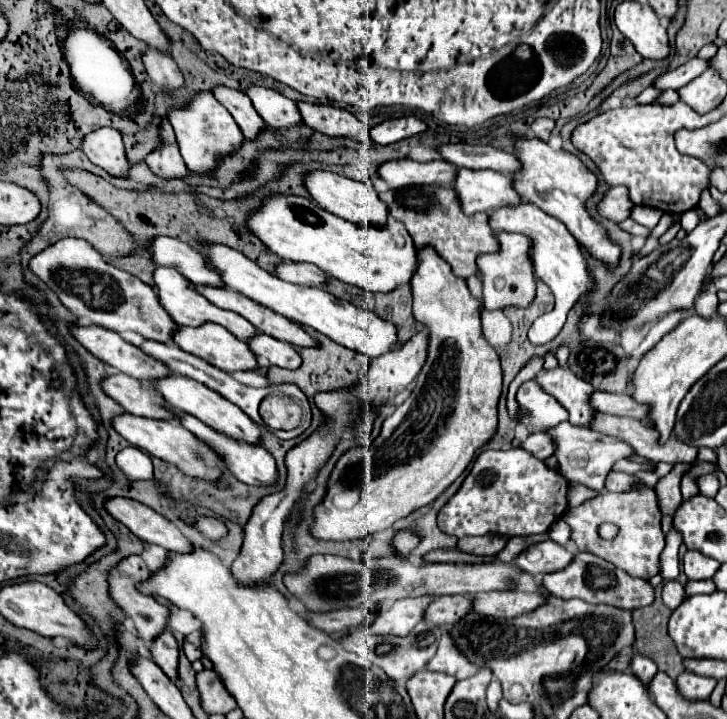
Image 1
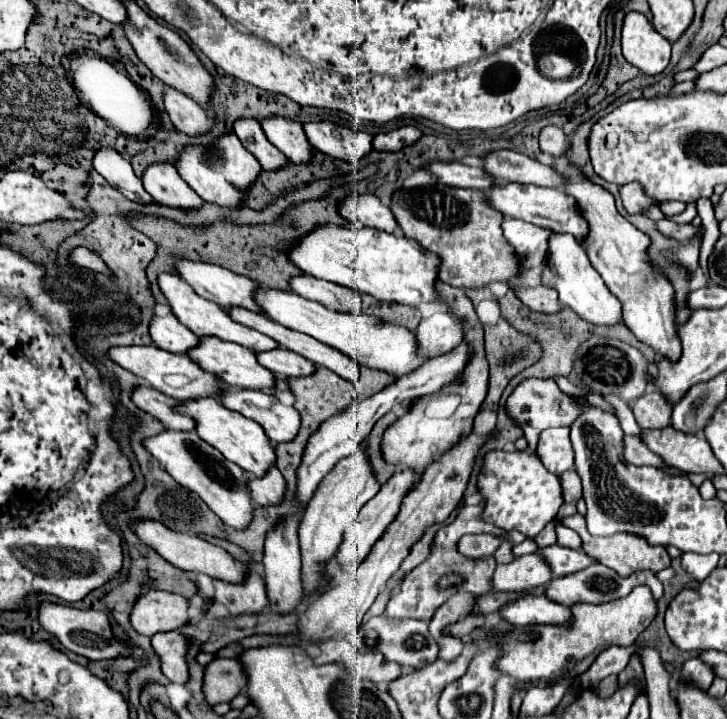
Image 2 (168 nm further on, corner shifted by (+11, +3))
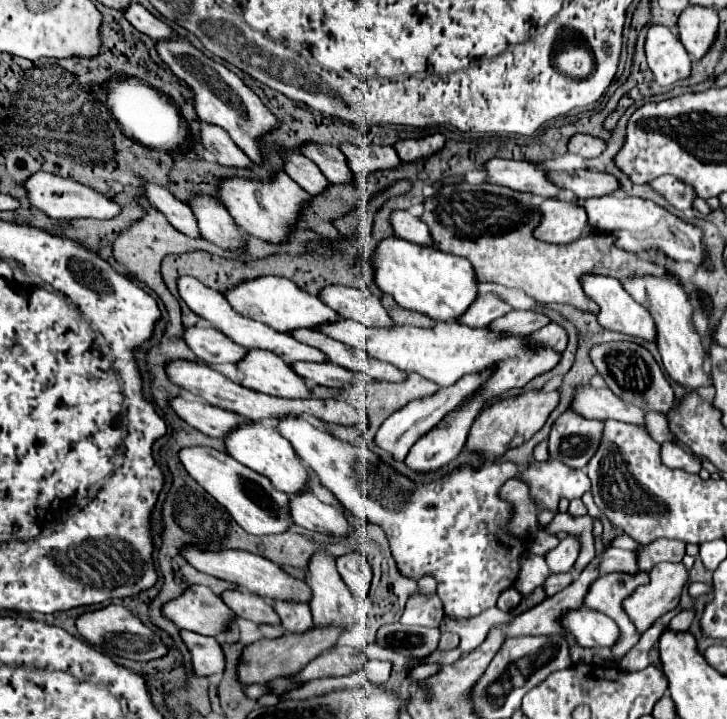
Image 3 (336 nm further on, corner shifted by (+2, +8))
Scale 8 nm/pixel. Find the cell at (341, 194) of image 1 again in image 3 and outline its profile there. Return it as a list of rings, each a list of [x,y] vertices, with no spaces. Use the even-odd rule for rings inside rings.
[[[393,210],[389,214],[389,222],[391,222],[393,232],[399,238],[405,238],[409,242],[417,242],[417,244],[431,246],[431,238],[429,238],[427,226],[419,218],[411,216],[409,212],[405,212],[405,210]]]

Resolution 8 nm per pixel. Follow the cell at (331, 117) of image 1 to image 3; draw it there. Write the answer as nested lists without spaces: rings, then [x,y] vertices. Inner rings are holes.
[[[343,142],[343,144],[339,144],[339,150],[347,156],[349,168],[357,174],[363,174],[363,176],[367,176],[375,170],[387,170],[387,168],[401,164],[393,146],[373,144],[369,148],[359,148],[351,142]]]

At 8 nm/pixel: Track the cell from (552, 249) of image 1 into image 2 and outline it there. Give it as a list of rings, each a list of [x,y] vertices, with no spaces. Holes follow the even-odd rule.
[[[554,233],[550,239],[548,249],[548,265],[542,275],[542,283],[548,287],[554,287],[560,293],[560,303],[564,307],[570,307],[576,311],[584,321],[594,325],[618,325],[622,323],[622,305],[620,301],[610,293],[606,283],[602,283],[602,277],[596,273],[596,269],[590,267],[588,255],[582,249],[582,245],[572,235]]]

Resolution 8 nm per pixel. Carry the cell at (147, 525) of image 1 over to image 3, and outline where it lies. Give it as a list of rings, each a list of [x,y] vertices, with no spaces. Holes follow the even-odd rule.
[[[185,546],[181,550],[181,556],[199,572],[209,574],[209,576],[217,576],[221,580],[227,580],[231,584],[237,584],[239,588],[245,588],[247,592],[251,590],[253,594],[259,594],[263,598],[269,596],[269,600],[273,598],[285,598],[285,600],[301,600],[301,602],[309,602],[309,586],[303,580],[297,580],[293,576],[289,576],[287,572],[283,572],[277,564],[273,564],[271,560],[245,552],[245,550],[221,550],[221,552],[203,552],[199,548],[193,546]]]

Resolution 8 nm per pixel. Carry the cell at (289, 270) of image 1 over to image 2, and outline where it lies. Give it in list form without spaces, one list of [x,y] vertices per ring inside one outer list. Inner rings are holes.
[[[298,275],[298,277],[290,279],[290,289],[310,301],[326,305],[332,311],[352,313],[352,315],[362,313],[360,293],[350,291],[346,287],[340,287],[336,283],[328,283],[328,281],[316,279],[312,275]]]

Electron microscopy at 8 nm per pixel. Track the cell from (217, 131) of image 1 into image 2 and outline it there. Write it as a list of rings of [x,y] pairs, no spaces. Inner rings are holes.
[[[228,133],[220,137],[218,149],[214,153],[206,153],[200,147],[186,147],[182,149],[178,157],[178,173],[180,177],[206,201],[220,207],[238,209],[244,205],[244,199],[248,195],[248,189],[258,179],[262,167],[256,157],[240,143],[240,139],[234,133]]]

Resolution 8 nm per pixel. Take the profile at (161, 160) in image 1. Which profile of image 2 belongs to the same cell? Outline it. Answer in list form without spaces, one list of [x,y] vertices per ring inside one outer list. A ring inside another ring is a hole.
[[[156,163],[144,171],[144,189],[162,205],[194,211],[204,205],[204,201],[180,179],[178,171],[170,163]]]

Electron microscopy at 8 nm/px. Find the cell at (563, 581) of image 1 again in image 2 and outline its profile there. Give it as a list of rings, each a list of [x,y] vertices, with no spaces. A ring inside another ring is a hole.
[[[592,565],[584,571],[578,571],[578,573],[572,573],[572,575],[566,575],[566,577],[560,577],[560,579],[552,579],[546,587],[546,597],[560,603],[560,605],[568,605],[572,607],[574,603],[594,603],[594,605],[600,605],[600,603],[608,603],[608,601],[614,601],[614,599],[622,599],[626,597],[636,585],[648,585],[654,593],[656,599],[662,599],[664,597],[664,587],[662,583],[658,581],[658,577],[652,573],[652,571],[636,571],[628,577],[620,577],[616,575],[616,571],[604,567],[604,565]]]

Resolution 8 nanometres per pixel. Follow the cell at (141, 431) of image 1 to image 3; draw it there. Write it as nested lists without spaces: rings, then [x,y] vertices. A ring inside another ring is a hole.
[[[207,446],[181,448],[179,460],[185,466],[187,474],[193,480],[197,480],[221,506],[225,506],[227,512],[233,516],[233,520],[249,534],[257,534],[257,536],[279,534],[279,530],[285,530],[285,526],[289,526],[287,494],[277,490],[269,482],[269,478],[253,472],[249,466],[243,466],[229,454]]]

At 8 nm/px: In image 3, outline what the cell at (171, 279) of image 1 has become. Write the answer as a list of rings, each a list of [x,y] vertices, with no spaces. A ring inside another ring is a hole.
[[[181,276],[177,280],[177,288],[179,288],[179,294],[181,298],[185,300],[185,304],[199,316],[203,318],[207,324],[211,324],[213,328],[217,328],[219,332],[223,332],[227,338],[233,338],[235,344],[239,346],[245,346],[245,348],[261,348],[261,350],[269,350],[269,352],[275,352],[277,356],[281,356],[287,364],[293,364],[297,360],[307,360],[307,362],[321,362],[321,360],[327,360],[323,352],[319,352],[317,348],[311,348],[307,344],[301,344],[297,342],[295,338],[291,338],[289,334],[281,334],[269,326],[265,326],[263,322],[257,322],[257,320],[249,320],[241,314],[237,314],[229,302],[225,302],[223,294],[219,294],[217,290],[213,288],[207,288],[203,286],[201,282],[197,282],[193,276]]]

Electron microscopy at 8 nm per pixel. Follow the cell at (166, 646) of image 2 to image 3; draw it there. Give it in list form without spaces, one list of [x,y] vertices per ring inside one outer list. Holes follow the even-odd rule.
[[[181,630],[181,640],[191,652],[193,674],[195,676],[211,676],[219,674],[225,668],[221,644],[213,636],[203,636],[197,632]]]

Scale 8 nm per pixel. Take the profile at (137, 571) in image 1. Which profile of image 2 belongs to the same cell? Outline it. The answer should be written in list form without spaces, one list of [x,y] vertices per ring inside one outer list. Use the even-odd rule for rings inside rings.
[[[152,589],[136,601],[130,623],[138,633],[152,637],[160,631],[186,627],[190,623],[188,609],[190,601],[186,597]]]

